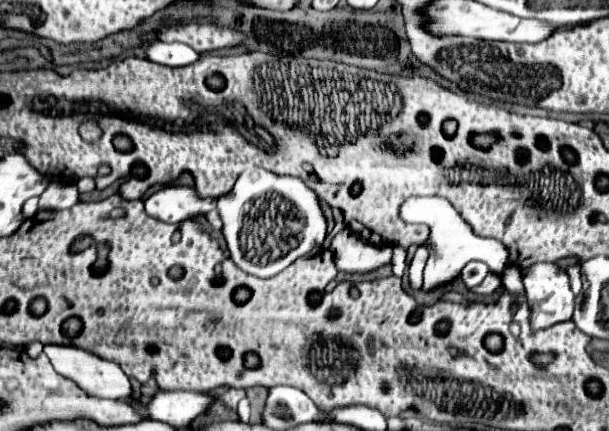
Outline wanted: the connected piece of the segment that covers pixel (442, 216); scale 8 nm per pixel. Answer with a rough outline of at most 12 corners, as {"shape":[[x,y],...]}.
{"shape":[[408,198],[406,222],[428,224],[424,290],[456,278],[470,260],[492,272],[508,248],[468,228],[448,200]]}

